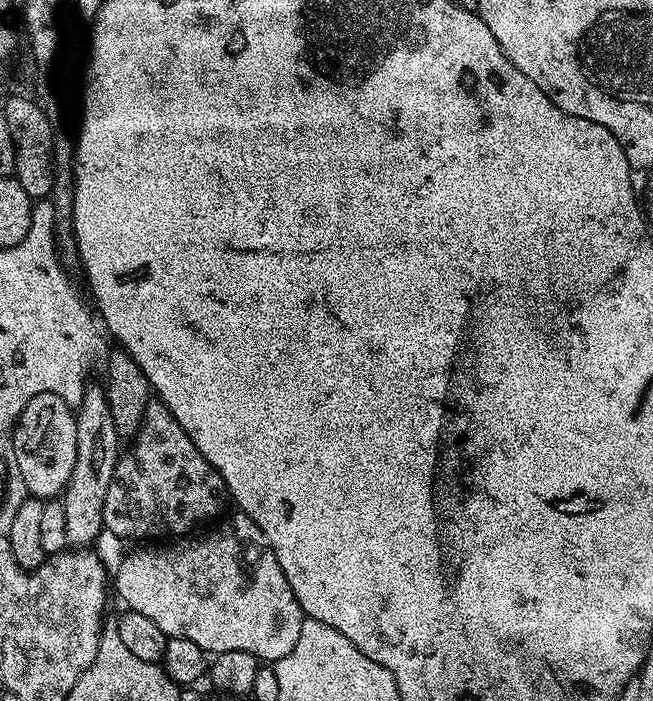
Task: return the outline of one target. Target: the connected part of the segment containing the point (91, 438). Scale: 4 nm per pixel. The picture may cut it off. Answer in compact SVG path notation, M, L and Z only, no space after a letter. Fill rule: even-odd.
M89 386L79 408L75 409L78 450L70 482L64 487L62 503L66 510L66 538L72 546L95 545L98 534L105 531L102 506L106 506L106 490L114 478L114 470L122 455L122 437L114 430L114 417L110 415L110 402L100 386Z

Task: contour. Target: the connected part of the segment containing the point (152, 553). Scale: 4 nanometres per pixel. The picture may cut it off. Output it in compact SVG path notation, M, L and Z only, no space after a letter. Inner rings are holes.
M235 514L225 524L217 523L216 532L208 532L197 540L185 539L176 542L173 548L156 548L160 546L140 546L137 552L129 551L124 557L122 566L114 573L114 592L120 595L120 600L131 611L150 618L162 630L164 637L177 636L178 638L190 638L205 654L215 654L226 650L246 650L246 654L254 654L261 662L275 662L286 658L290 650L294 650L294 642L298 642L298 630L302 630L302 622L306 619L304 611L298 606L298 598L294 598L294 590L290 590L290 582L286 582L286 574L282 574L282 566L278 566L278 558L274 558L274 550L268 545L268 540L260 533L260 527L243 514ZM244 548L260 548L260 561L252 568L252 573L244 569Z

